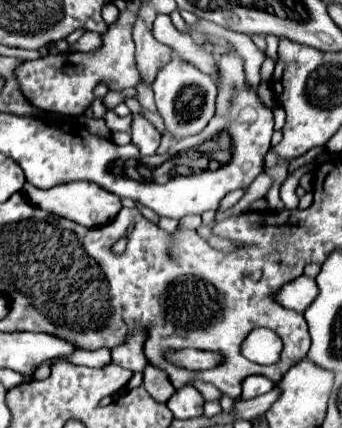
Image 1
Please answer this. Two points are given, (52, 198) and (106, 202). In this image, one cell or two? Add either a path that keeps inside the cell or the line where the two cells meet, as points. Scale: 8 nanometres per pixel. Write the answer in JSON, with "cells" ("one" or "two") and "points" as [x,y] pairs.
{"cells":"one","points":[[76,203]]}

